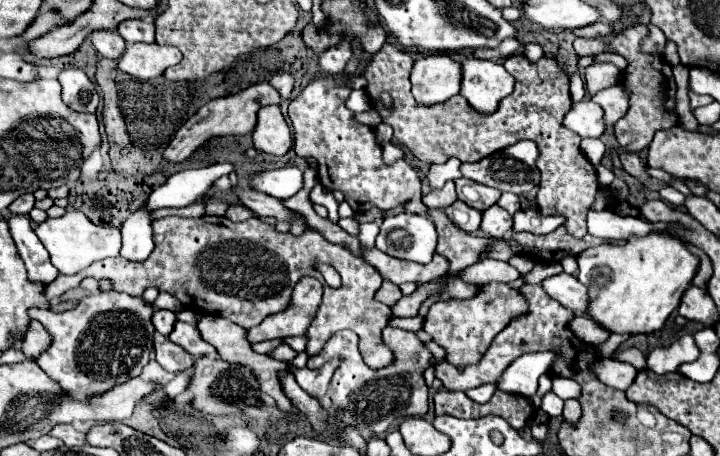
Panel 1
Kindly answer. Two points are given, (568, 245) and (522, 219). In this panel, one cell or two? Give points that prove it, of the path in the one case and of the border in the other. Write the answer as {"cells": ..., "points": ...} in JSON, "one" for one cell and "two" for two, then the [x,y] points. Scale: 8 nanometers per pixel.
{"cells":"two","points":[[512,232],[529,232],[535,234],[536,236],[548,235],[550,232],[556,230],[556,228],[559,228],[560,226],[564,225]]}

